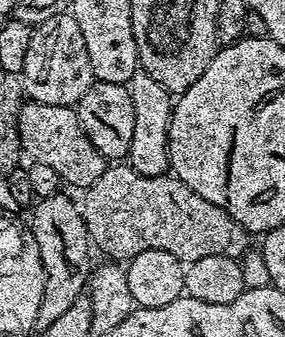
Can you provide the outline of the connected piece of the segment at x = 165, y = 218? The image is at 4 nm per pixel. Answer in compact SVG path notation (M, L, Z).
M111 164L108 165L105 172L101 172L92 186L86 187L84 198L81 198L81 209L83 211L83 219L87 225L87 235L90 236L94 249L99 250L111 260L130 260L133 256L137 256L141 252L149 252L150 250L164 250L165 252L173 252L173 256L177 256L184 264L190 264L201 260L201 256L229 256L230 258L242 259L243 255L249 249L249 231L242 226L237 220L233 220L233 216L229 216L229 212L224 206L211 204L209 200L205 200L205 196L197 196L197 192L193 192L193 188L189 188L179 178L172 176L170 173L161 176L145 176L141 172L137 172L129 164Z

